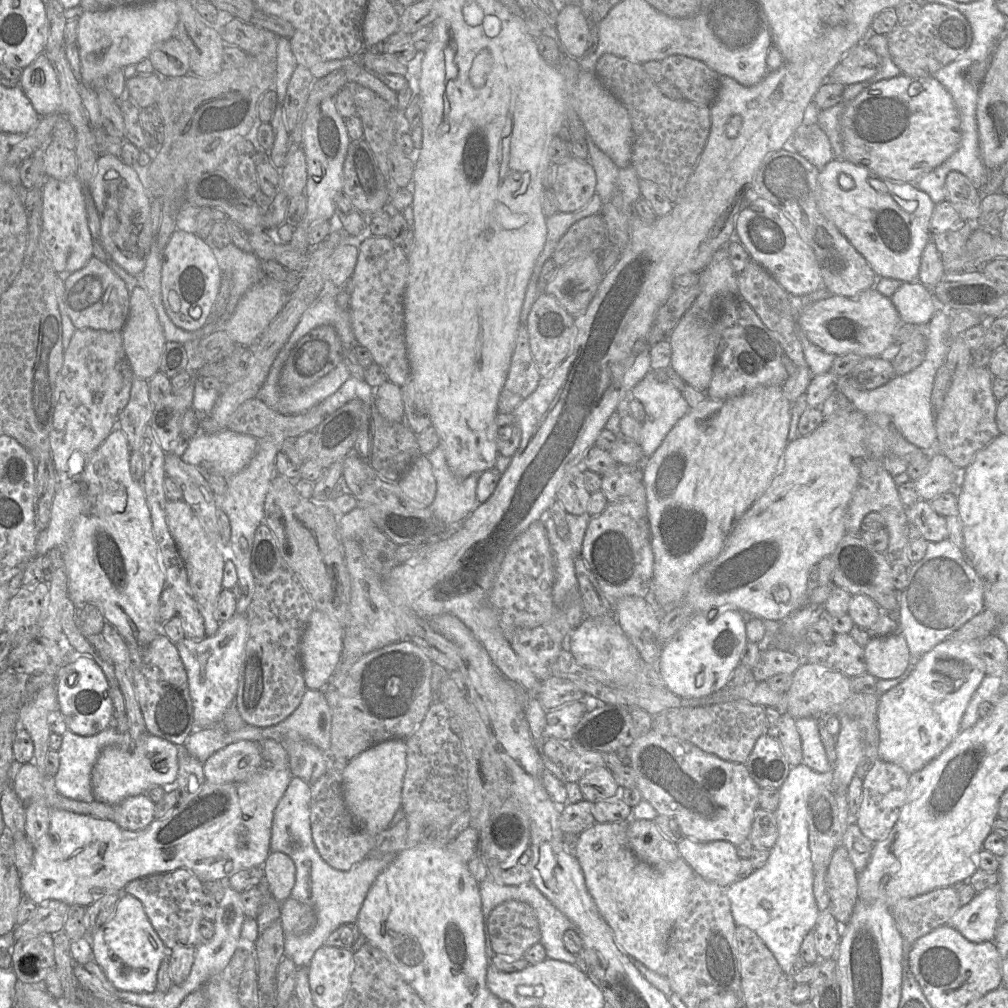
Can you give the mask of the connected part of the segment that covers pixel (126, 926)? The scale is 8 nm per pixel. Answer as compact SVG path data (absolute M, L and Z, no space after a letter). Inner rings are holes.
M123 893L114 914L94 933L89 933L94 960L118 989L152 993L157 987L160 964L169 959L169 948L153 928L143 904L135 896Z

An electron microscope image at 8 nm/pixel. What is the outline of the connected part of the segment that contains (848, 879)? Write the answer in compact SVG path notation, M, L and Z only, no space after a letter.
M842 844L831 856L827 869L827 884L830 910L840 923L842 931L842 928L848 924L858 902L857 870Z

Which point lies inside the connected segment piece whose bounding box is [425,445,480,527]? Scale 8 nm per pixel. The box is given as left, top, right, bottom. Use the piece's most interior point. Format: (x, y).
(455, 500)

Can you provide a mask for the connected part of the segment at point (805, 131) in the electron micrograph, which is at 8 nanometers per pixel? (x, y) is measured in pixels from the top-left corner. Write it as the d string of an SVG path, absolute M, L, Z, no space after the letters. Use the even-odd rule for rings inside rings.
M802 123L790 137L790 146L819 170L834 159L829 139L817 123Z

